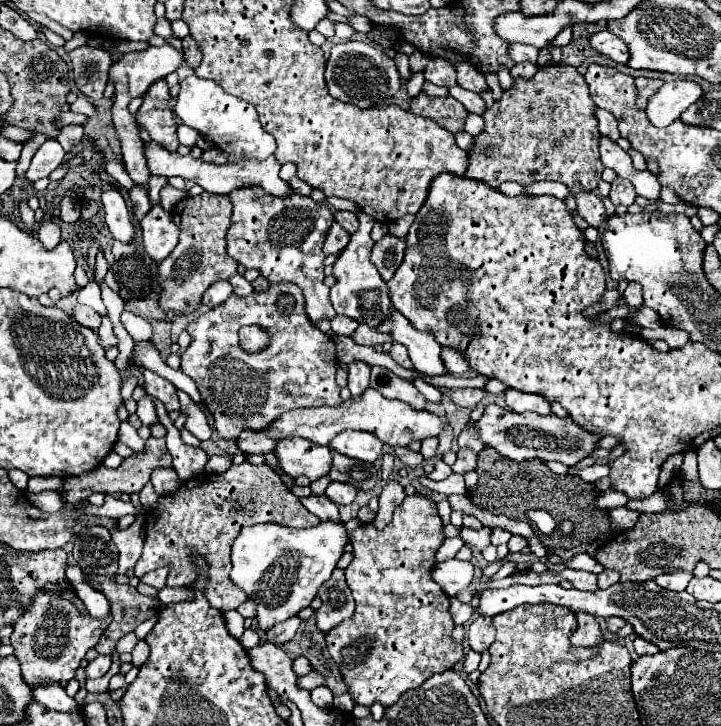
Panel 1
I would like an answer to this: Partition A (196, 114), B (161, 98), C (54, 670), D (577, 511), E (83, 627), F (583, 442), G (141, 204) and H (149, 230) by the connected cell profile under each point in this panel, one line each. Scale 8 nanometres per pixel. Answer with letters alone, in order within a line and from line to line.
A
B
C E
D
F
G
H

